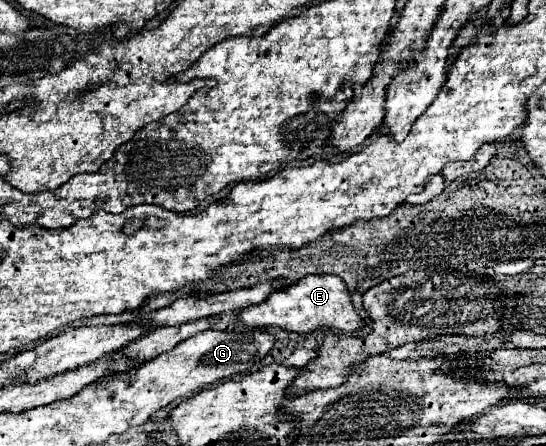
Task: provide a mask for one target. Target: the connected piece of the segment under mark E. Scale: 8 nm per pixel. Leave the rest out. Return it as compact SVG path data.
M309 274L301 278L299 282L273 292L269 300L263 300L261 304L253 304L245 310L241 310L235 318L235 324L241 326L251 326L251 328L265 328L265 326L277 326L289 332L297 334L307 334L319 326L331 328L331 330L341 330L345 334L353 334L355 330L361 328L363 320L357 314L357 310L351 304L347 286L339 276L315 276Z

